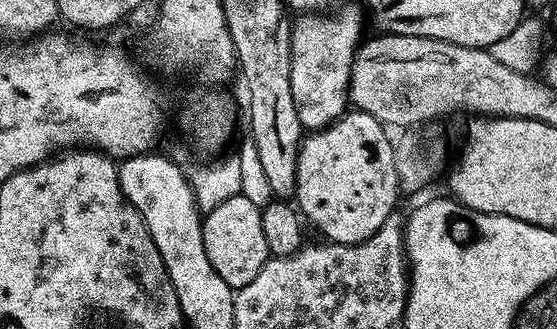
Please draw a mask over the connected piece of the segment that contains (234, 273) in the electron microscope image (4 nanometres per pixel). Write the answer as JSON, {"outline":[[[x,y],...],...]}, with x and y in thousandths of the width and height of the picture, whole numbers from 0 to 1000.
{"outline":[[[420,593],[364,660],[364,723],[368,775],[375,775],[382,824],[390,824],[397,848],[404,848],[417,884],[440,872],[440,860],[454,860],[454,848],[461,848],[461,824],[469,824],[469,812],[483,790],[476,711],[469,705],[467,626],[436,596]]]}

